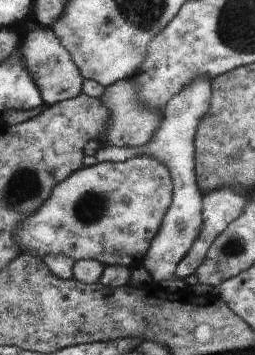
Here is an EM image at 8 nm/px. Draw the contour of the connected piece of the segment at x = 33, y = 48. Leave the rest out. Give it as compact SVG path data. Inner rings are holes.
M31 17L28 23L29 32L25 39L21 41L19 48L21 49L21 57L24 58L29 73L34 77L46 105L54 105L79 96L85 79L70 54L58 41L50 27L43 28L34 21L34 17Z

